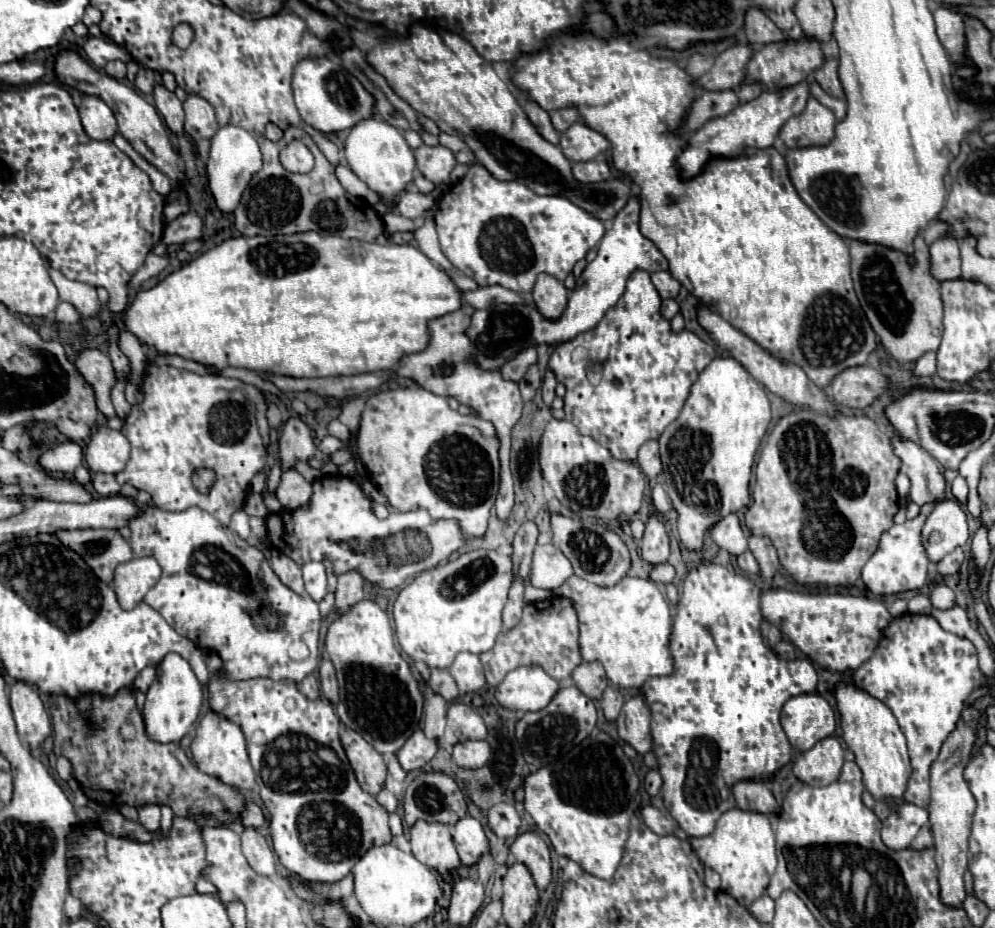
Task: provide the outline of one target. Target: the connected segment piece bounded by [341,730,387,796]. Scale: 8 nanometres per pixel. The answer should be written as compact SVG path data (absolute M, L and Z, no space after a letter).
M345 730L341 734L341 742L359 786L373 796L379 794L385 788L385 778L387 778L385 758L357 732Z

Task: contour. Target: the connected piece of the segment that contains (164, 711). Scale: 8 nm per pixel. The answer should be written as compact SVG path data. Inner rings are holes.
M175 652L167 654L157 664L157 672L159 674L157 674L155 682L149 686L145 708L143 708L147 734L151 736L151 740L177 742L191 730L191 726L199 718L201 702L203 702L203 688L201 688L199 680L195 678L189 662Z

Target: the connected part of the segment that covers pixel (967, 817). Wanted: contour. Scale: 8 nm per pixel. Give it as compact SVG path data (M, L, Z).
M965 708L961 714L961 722L951 732L951 736L943 742L941 754L931 766L931 802L929 802L929 822L935 838L935 862L939 868L939 888L941 902L949 908L963 908L965 900L965 884L963 874L967 870L967 840L971 828L971 816L975 812L975 798L963 780L963 768L971 756L971 748L975 742L979 712L975 708Z

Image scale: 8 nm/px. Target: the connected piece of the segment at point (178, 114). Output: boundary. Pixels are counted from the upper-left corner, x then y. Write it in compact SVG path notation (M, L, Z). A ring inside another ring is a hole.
M155 84L153 96L155 96L155 108L159 110L159 114L167 122L167 126L173 132L183 134L183 106L181 106L179 98L173 92L169 92L163 84Z

